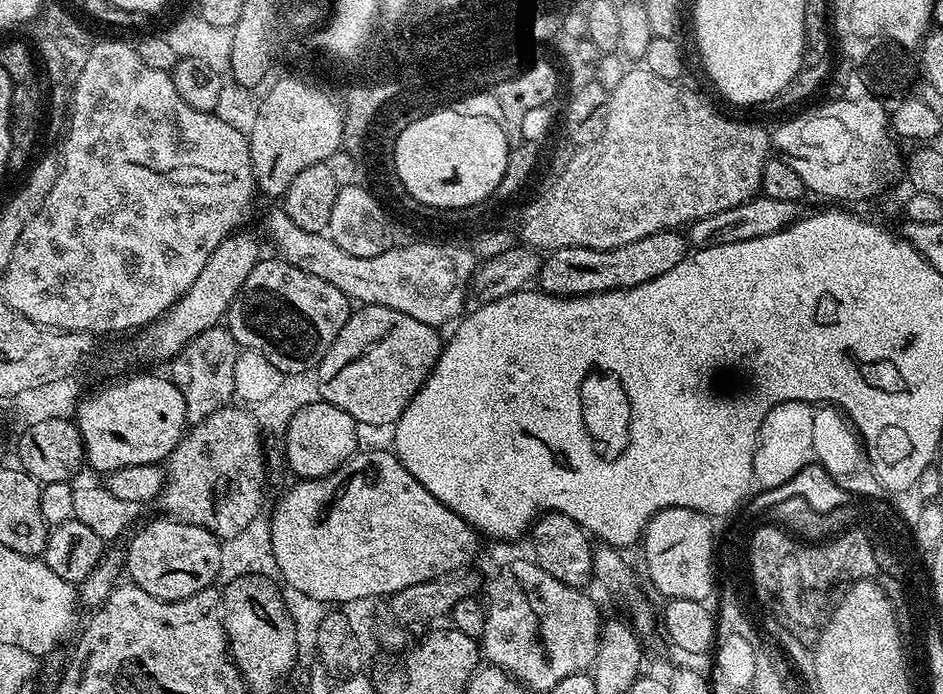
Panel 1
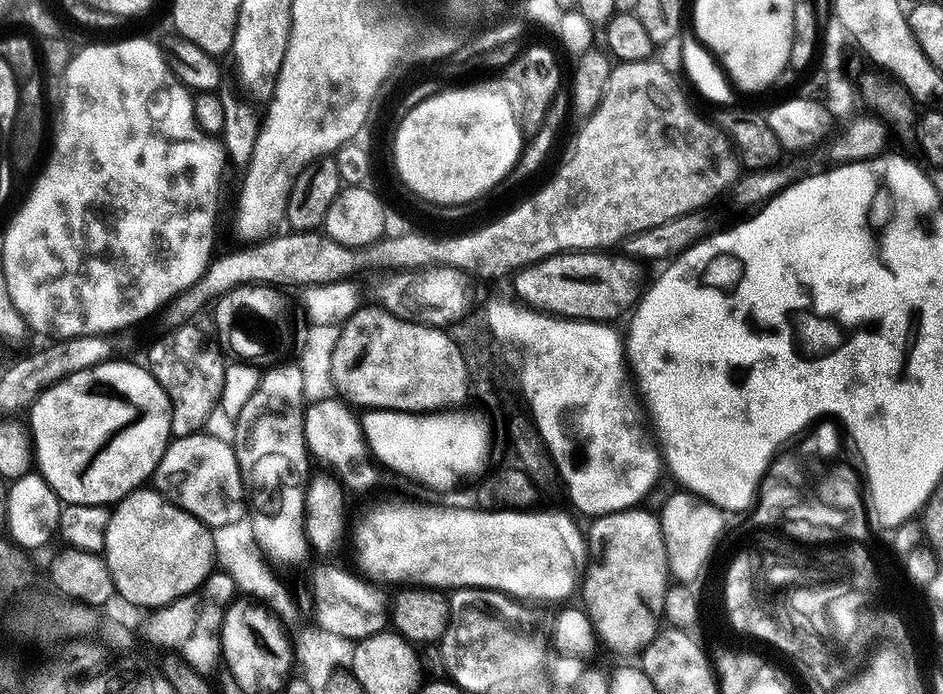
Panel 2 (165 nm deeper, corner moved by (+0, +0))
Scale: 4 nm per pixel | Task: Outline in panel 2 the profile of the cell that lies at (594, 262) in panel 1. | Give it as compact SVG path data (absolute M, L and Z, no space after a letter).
M573 250L560 252L556 256L547 256L537 264L528 264L515 273L516 292L521 296L517 297L527 307L534 308L537 312L546 312L573 320L616 322L624 311L627 313L639 301L646 279L644 280L644 272L640 269L643 268L641 261L623 254L611 256L612 254L608 250Z

